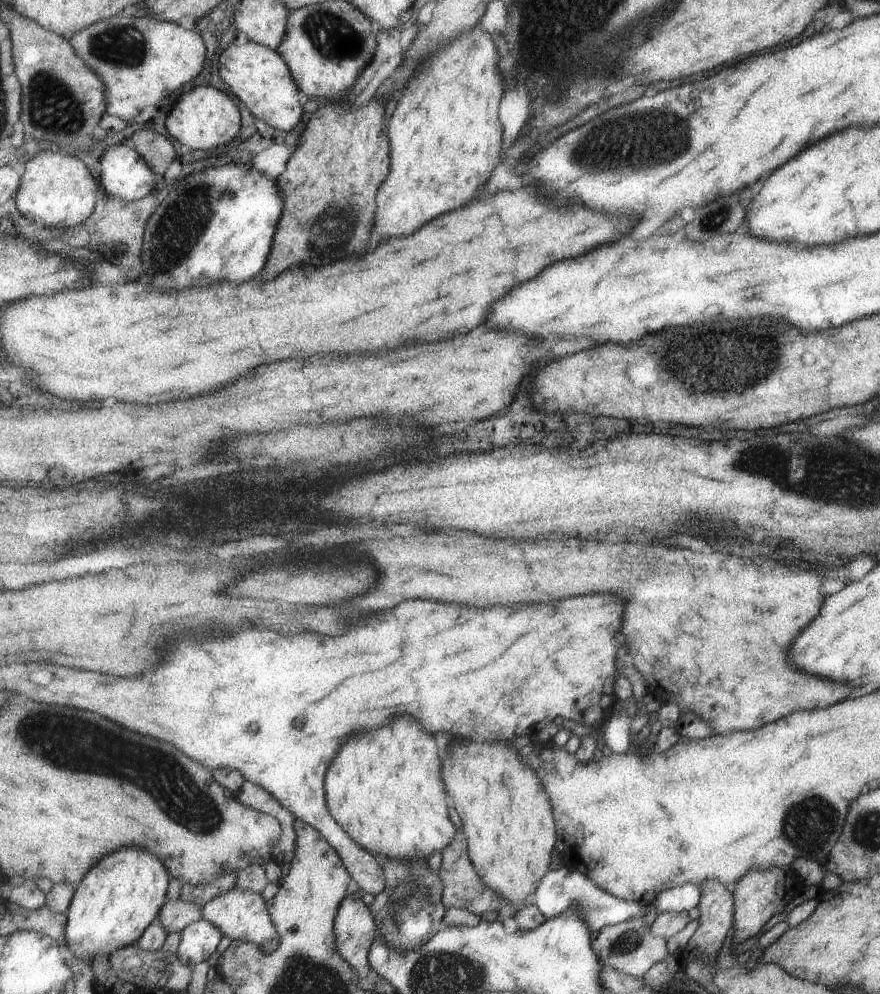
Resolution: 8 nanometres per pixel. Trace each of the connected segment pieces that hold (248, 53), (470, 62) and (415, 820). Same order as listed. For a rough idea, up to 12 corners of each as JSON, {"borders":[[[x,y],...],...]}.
{"borders":[[[251,40],[221,56],[257,120],[293,132],[305,96],[279,50]],[[475,26],[389,122],[375,228],[465,206],[505,154],[493,36]],[[411,714],[351,736],[327,772],[379,858],[457,838],[435,734]]]}

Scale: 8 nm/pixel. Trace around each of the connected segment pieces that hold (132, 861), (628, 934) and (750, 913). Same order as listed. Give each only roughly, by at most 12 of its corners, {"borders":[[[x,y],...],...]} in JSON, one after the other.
{"borders":[[[123,846],[79,884],[73,954],[131,946],[163,912],[173,874]],[[643,918],[595,930],[603,966],[641,978],[669,960]],[[751,868],[731,886],[733,944],[757,936],[807,884]]]}

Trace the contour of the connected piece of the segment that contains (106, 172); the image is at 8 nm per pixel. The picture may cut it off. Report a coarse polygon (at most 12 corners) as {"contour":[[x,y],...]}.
{"contour":[[125,144],[101,158],[99,182],[123,202],[149,198],[157,172]]}

